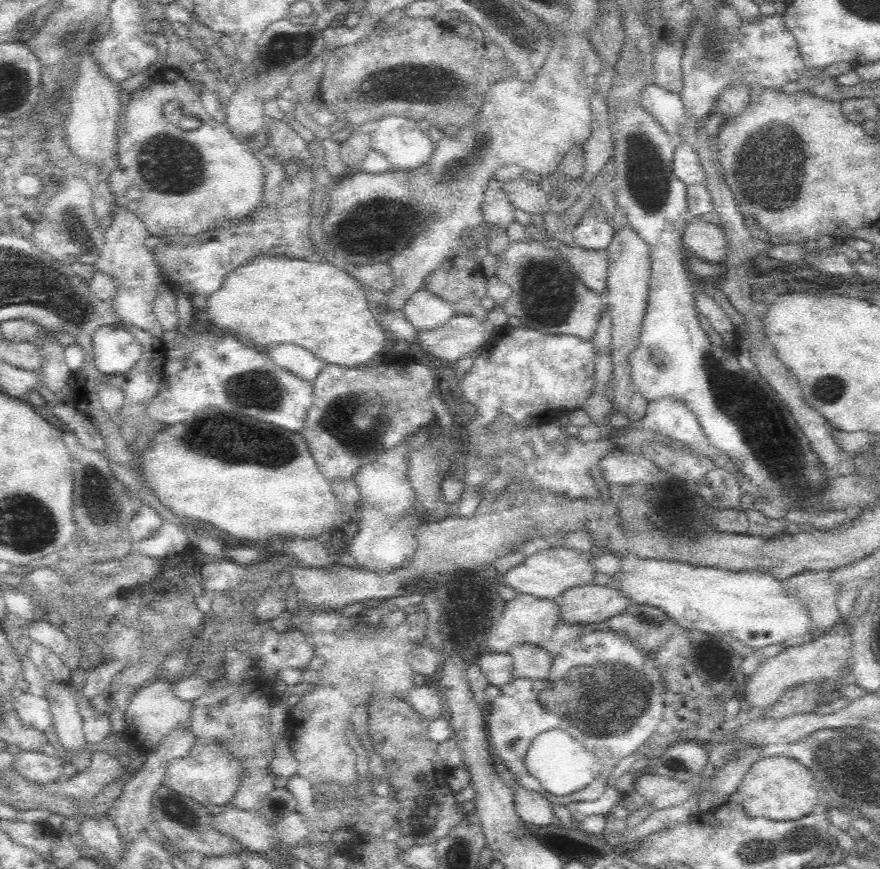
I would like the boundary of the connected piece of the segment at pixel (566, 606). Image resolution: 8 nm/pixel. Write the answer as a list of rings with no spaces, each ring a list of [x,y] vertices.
[[[612,584],[572,586],[570,590],[564,590],[564,594],[560,594],[558,598],[560,618],[572,624],[610,620],[616,614],[622,614],[628,604],[632,602],[628,602],[628,598],[618,588],[612,588]]]

